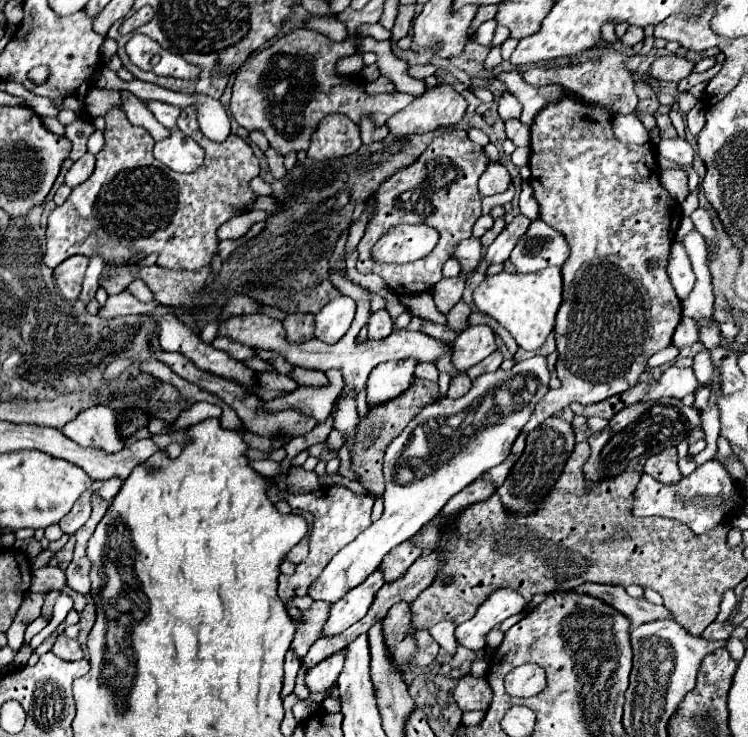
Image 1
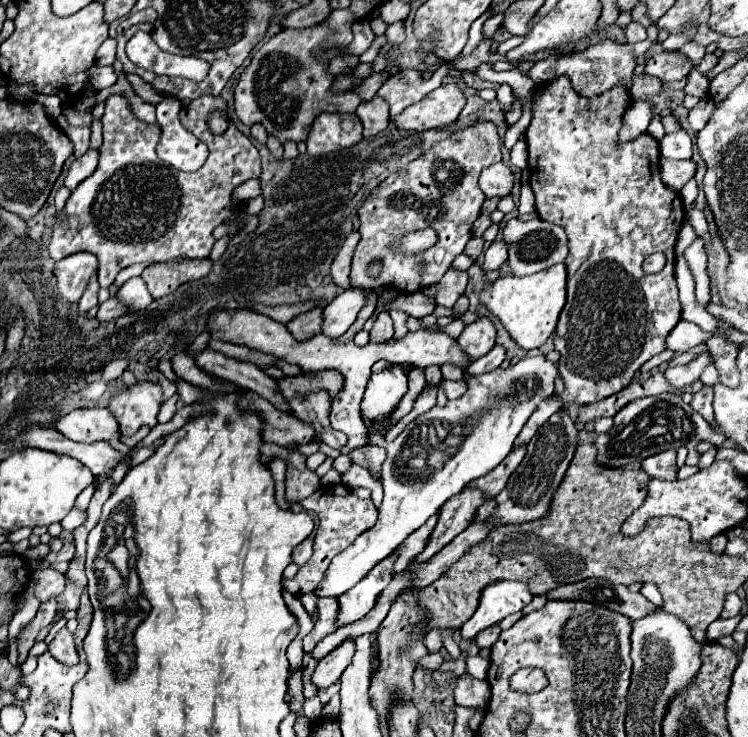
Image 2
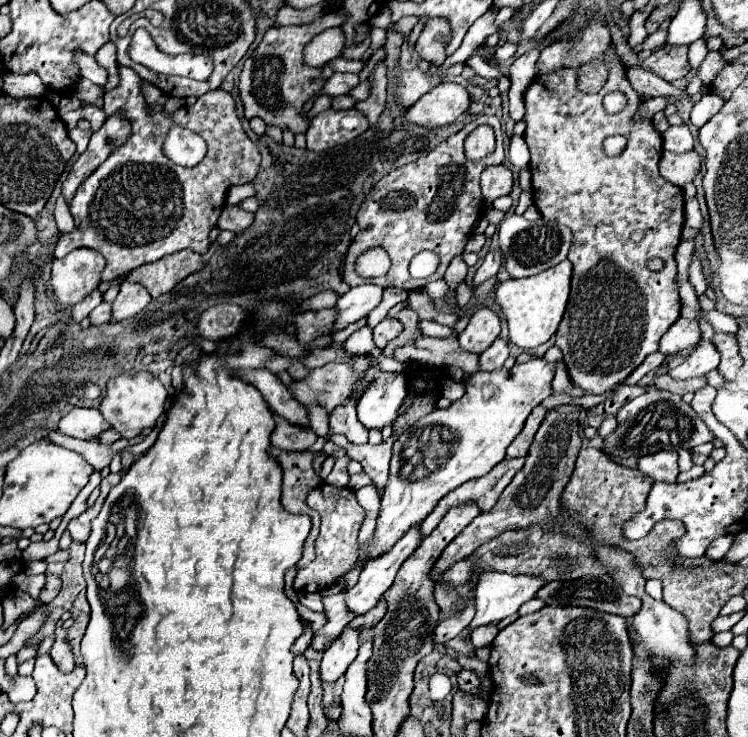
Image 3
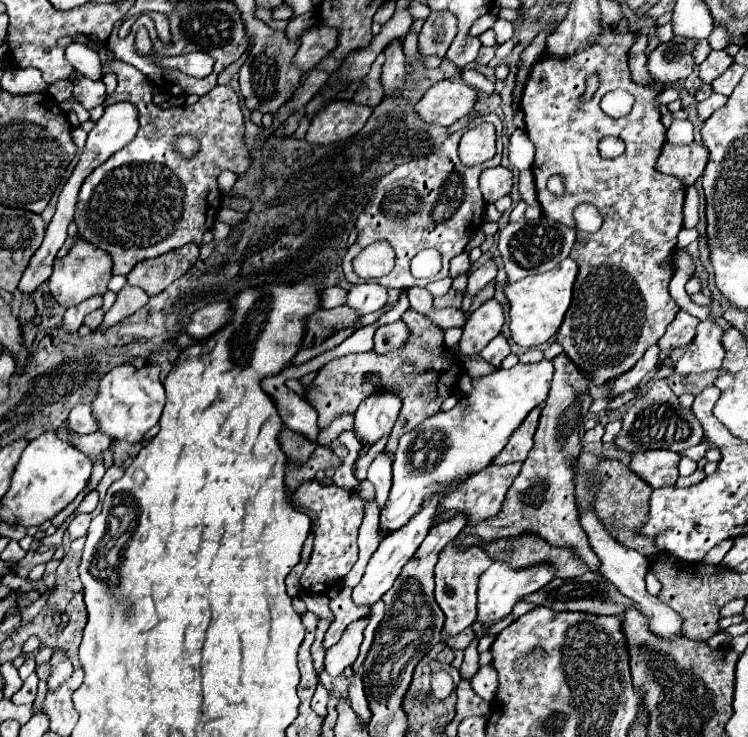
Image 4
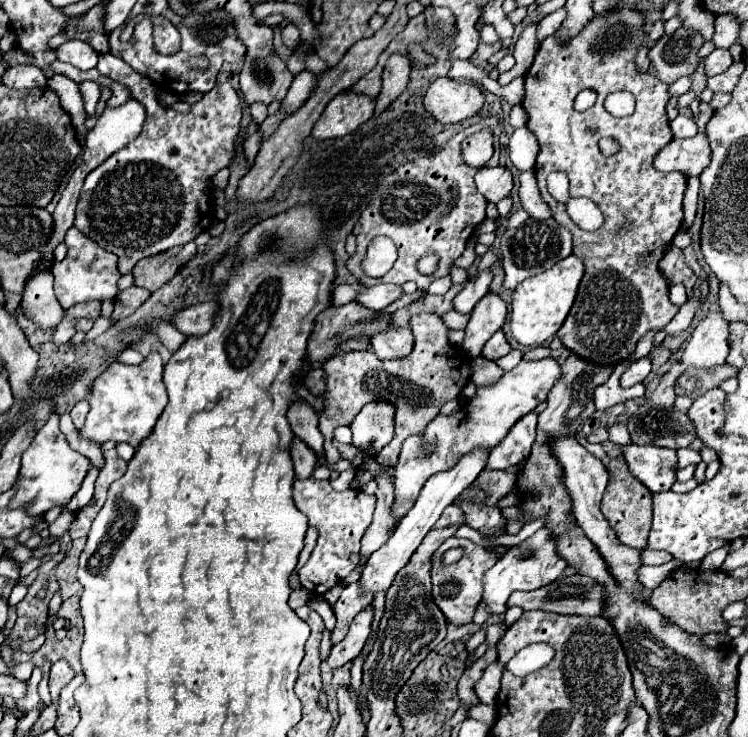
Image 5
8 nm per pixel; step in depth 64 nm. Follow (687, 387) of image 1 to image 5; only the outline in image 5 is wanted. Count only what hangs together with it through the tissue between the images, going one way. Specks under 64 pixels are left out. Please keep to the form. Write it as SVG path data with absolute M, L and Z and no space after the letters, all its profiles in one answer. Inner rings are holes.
M720 310L710 312L694 328L682 354L682 362L686 366L698 366L698 368L712 368L724 364L730 352L728 336L730 336L730 322L724 320L724 314Z

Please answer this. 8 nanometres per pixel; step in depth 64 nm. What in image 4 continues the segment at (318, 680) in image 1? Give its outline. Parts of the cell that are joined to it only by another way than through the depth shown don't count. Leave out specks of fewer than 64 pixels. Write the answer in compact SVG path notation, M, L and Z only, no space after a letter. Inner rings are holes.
M364 616L360 620L354 620L346 632L342 634L340 642L332 648L328 648L326 652L326 660L324 660L324 668L330 676L338 676L344 668L352 666L354 660L358 658L360 652L360 644L364 640L364 628L368 626L370 618Z

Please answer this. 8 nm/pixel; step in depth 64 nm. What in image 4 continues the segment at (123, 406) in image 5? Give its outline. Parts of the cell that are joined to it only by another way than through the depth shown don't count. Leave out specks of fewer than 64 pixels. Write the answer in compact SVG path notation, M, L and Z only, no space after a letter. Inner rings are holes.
M146 362L144 368L132 368L130 364L120 364L100 378L98 394L92 400L92 416L96 416L98 432L114 440L126 440L130 444L144 442L144 436L160 420L166 404L166 392L160 380L160 366L156 362Z

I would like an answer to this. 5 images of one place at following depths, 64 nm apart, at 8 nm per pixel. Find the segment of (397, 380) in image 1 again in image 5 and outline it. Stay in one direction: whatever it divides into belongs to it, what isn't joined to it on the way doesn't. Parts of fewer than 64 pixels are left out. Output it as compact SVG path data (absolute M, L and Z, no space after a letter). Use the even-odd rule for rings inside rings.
M388 402L366 404L350 424L352 444L366 454L378 454L394 436L394 406Z

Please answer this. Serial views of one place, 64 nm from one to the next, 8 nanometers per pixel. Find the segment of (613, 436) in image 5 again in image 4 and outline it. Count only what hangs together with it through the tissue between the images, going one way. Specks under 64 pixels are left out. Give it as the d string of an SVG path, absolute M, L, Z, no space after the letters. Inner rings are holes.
M620 420L609 422L605 426L605 433L604 433L604 436L602 438L602 442L603 443L610 443L610 444L614 443L619 432L621 431L621 426L622 425L621 425Z

